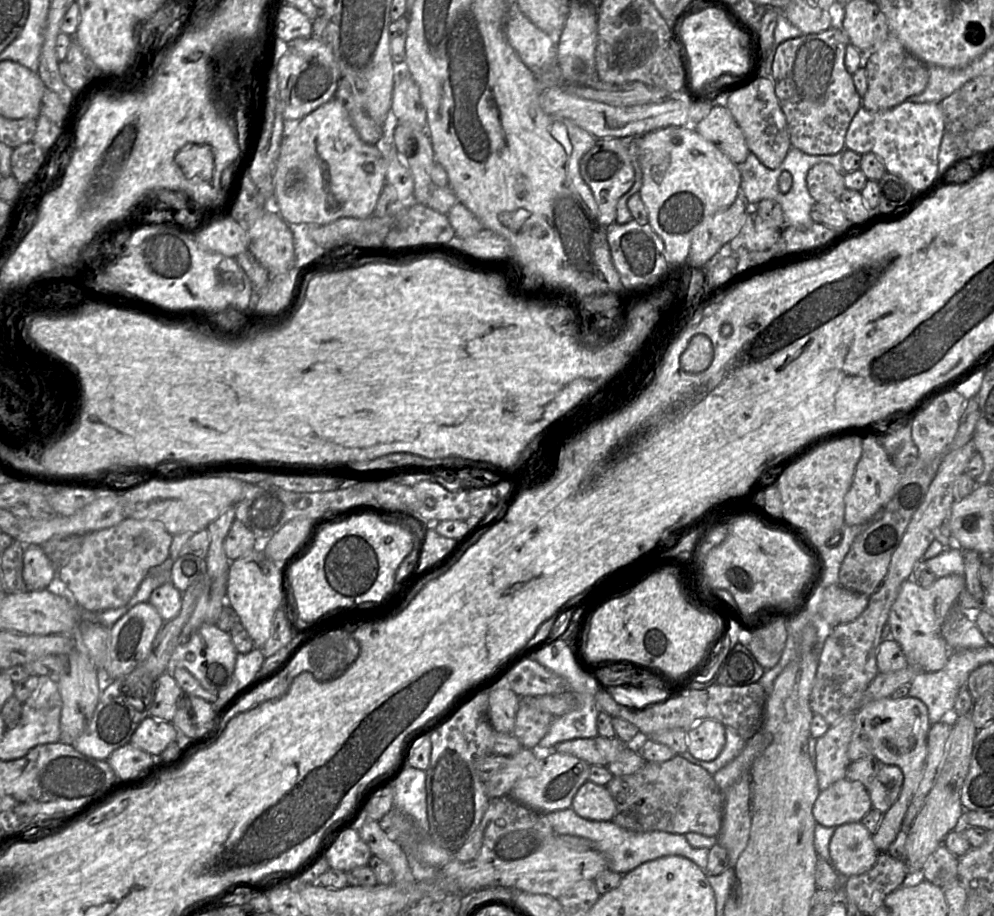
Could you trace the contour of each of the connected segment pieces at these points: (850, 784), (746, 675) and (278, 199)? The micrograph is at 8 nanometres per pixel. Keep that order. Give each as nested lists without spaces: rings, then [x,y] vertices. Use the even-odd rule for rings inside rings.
[[[840,779],[820,791],[813,806],[815,821],[825,827],[860,822],[872,809],[869,793],[859,781]]]
[[[739,642],[732,648],[719,670],[716,683],[726,686],[757,682],[765,673],[748,647]]]
[[[333,97],[298,123],[285,121],[285,136],[273,175],[272,206],[289,224],[328,224],[340,218],[367,218],[374,214],[386,172],[382,152],[376,145],[360,139],[344,105]]]

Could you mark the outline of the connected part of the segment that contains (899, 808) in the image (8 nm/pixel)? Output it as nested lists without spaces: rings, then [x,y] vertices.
[[[910,696],[901,699],[887,697],[871,701],[856,713],[855,724],[848,746],[850,761],[873,756],[881,764],[899,767],[904,776],[898,799],[883,814],[880,825],[872,836],[874,845],[880,853],[887,853],[886,850],[901,830],[903,818],[921,781],[927,758],[927,739],[930,727],[927,706],[920,699]]]

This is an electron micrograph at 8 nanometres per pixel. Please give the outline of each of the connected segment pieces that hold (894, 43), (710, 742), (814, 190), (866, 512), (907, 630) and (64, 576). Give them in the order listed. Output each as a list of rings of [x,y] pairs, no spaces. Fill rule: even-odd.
[[[888,32],[887,39],[873,52],[866,63],[868,89],[862,97],[862,106],[871,112],[889,110],[922,93],[929,81],[929,67],[911,54],[904,45]]]
[[[716,719],[701,720],[687,730],[687,751],[698,760],[713,761],[725,743],[725,726]]]
[[[825,162],[814,165],[808,171],[806,182],[808,191],[816,203],[839,199],[846,189],[844,174]]]
[[[874,438],[862,439],[862,454],[856,465],[851,486],[845,495],[845,523],[864,523],[884,507],[894,495],[900,477],[901,470],[893,464],[884,447]]]
[[[949,575],[938,578],[931,586],[921,587],[911,579],[901,585],[899,594],[892,605],[887,624],[893,640],[902,648],[908,664],[922,672],[936,672],[945,667],[950,650],[942,635],[946,618],[956,604],[959,594],[965,589],[965,577]]]
[[[126,518],[110,528],[84,535],[81,549],[58,570],[59,579],[88,611],[100,613],[125,606],[150,569],[169,557],[173,535],[156,520]]]

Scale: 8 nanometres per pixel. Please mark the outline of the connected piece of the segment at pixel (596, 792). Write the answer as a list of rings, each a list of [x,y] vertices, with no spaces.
[[[586,781],[573,797],[571,808],[580,817],[592,821],[611,821],[615,802],[606,786]]]

